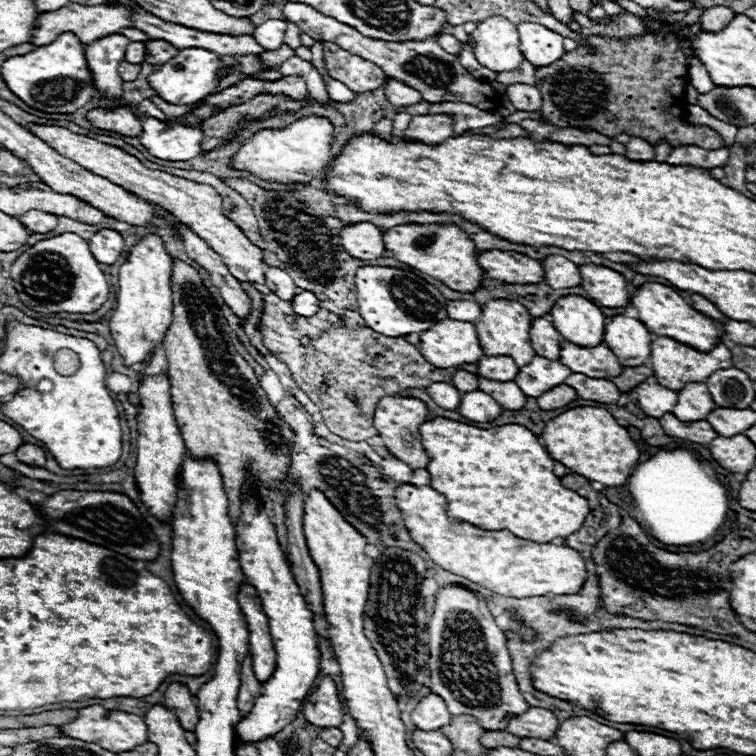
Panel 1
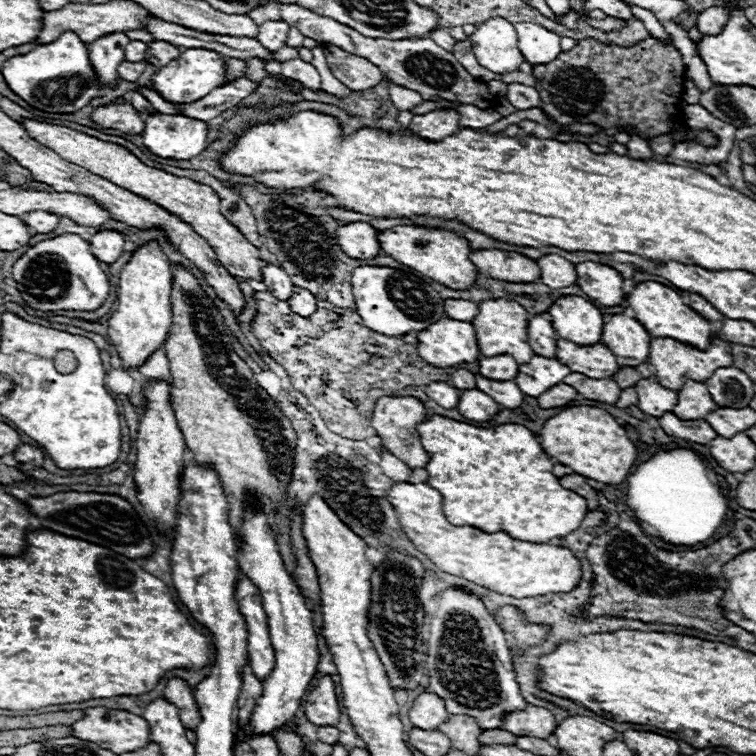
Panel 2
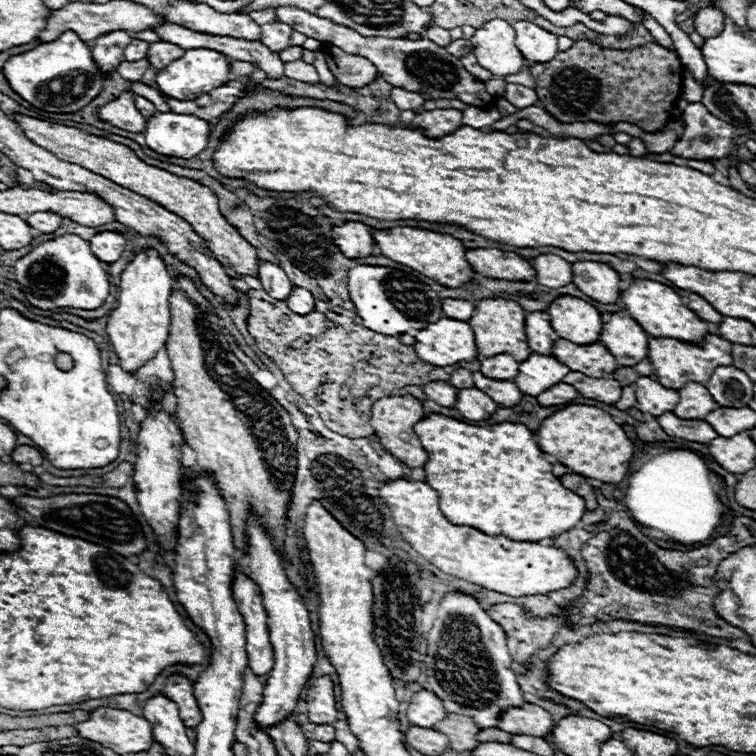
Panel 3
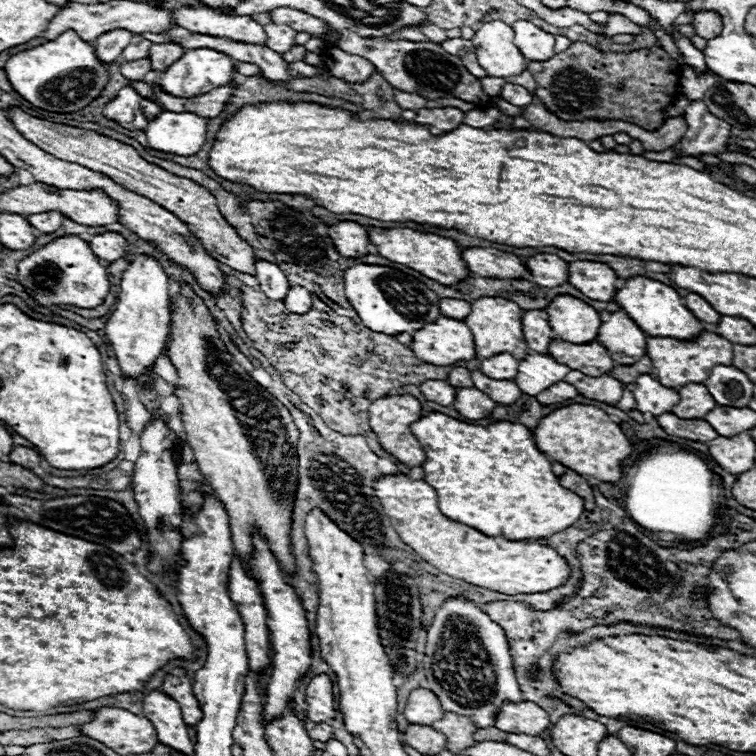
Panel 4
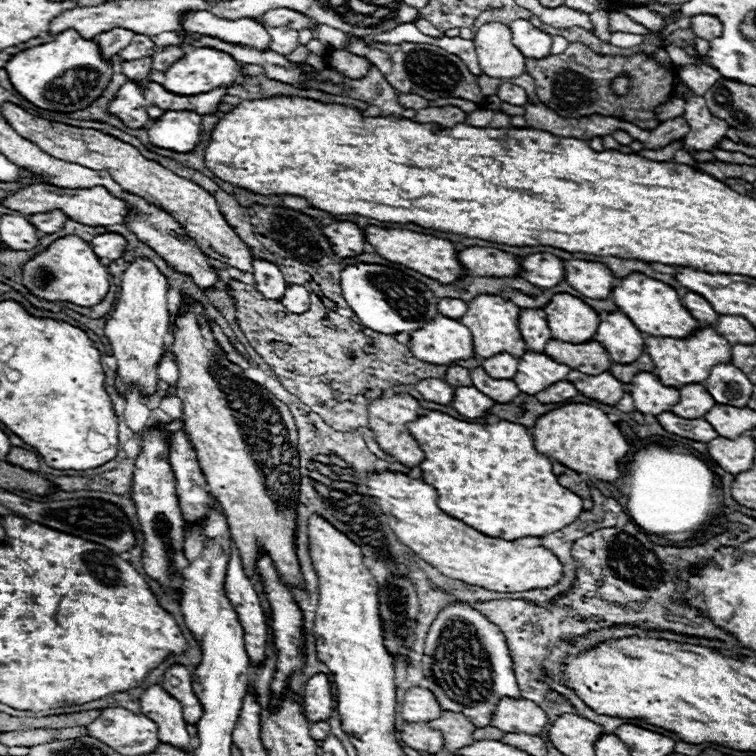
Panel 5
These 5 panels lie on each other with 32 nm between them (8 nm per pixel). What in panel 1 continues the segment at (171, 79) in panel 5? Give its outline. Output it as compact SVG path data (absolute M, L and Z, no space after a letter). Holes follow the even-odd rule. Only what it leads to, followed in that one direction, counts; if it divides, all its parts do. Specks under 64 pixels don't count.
M184 48L178 50L178 54L170 58L166 64L158 66L158 70L148 76L148 84L156 92L156 96L160 96L168 104L192 104L210 94L212 88L218 86L220 80L216 80L216 72L220 70L220 66L222 62L218 54L204 48Z

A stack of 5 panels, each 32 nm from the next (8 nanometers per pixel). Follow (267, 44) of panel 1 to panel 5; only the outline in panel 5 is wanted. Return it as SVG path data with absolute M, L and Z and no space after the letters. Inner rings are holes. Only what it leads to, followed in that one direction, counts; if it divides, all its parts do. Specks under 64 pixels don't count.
M268 26L266 28L270 32L270 50L286 56L290 54L298 44L298 32L290 30L286 26Z

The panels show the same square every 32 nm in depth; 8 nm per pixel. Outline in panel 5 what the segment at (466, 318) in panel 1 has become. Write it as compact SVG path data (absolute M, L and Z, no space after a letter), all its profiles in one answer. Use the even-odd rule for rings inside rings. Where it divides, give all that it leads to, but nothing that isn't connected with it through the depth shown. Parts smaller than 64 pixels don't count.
M442 298L438 302L438 312L442 316L448 316L448 318L454 318L458 320L460 316L464 316L468 310L468 304L464 300L454 300L454 298Z

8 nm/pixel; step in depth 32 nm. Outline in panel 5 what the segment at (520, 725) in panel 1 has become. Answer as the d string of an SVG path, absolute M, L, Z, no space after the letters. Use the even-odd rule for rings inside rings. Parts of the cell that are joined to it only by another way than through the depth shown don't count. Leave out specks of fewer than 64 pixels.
M504 698L496 706L492 726L502 732L530 732L536 736L548 726L548 716L538 704L530 700Z

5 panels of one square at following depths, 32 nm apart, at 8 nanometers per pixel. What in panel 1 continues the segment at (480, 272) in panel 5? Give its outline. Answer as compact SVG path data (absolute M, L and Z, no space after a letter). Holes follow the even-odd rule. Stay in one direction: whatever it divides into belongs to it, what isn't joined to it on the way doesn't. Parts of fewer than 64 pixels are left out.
M488 250L478 254L478 264L488 278L506 280L510 284L542 284L542 264L518 252Z

